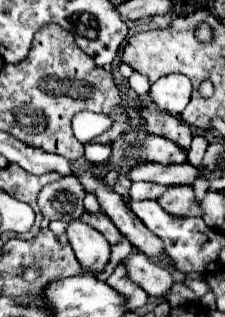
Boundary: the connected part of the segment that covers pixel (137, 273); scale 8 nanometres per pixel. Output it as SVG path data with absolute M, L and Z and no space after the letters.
M132 252L126 258L126 270L128 270L128 278L136 282L150 296L164 298L168 288L172 286L170 270L166 270L156 262L150 262L150 258L140 252Z

